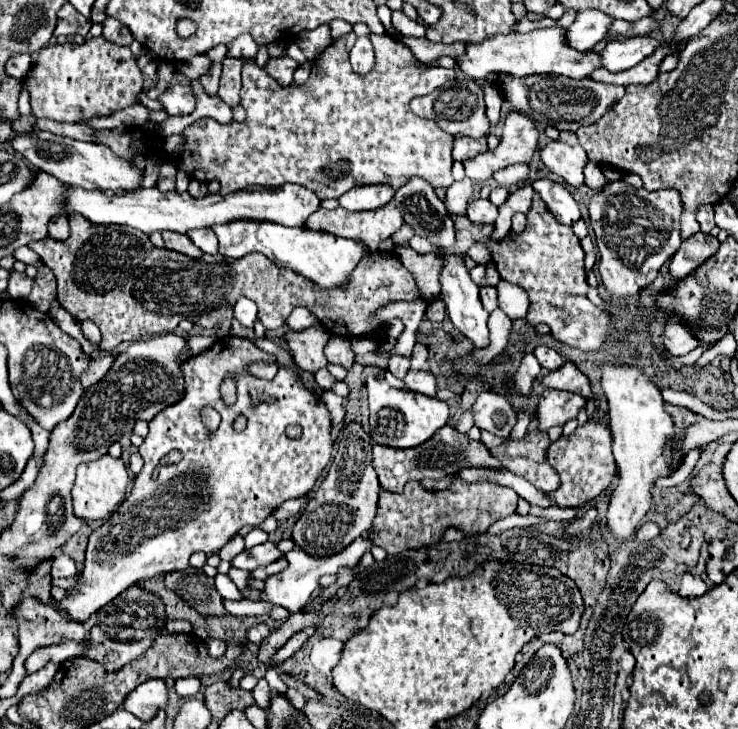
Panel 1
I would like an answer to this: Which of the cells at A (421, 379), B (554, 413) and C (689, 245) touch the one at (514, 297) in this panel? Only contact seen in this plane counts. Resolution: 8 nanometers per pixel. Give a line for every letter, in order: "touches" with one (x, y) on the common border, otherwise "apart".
A: apart
B: apart
C: apart

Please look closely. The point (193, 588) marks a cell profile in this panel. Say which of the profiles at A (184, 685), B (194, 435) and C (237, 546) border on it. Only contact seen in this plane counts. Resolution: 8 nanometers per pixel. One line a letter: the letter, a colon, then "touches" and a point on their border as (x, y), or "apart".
A: apart
B: touches (176, 570)
C: apart

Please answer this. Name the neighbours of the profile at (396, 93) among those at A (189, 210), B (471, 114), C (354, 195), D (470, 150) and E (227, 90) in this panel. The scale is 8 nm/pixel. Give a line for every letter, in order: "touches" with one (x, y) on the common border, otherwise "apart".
A: touches (274, 187)
B: touches (430, 119)
C: touches (367, 185)
D: touches (451, 150)
E: touches (241, 83)

